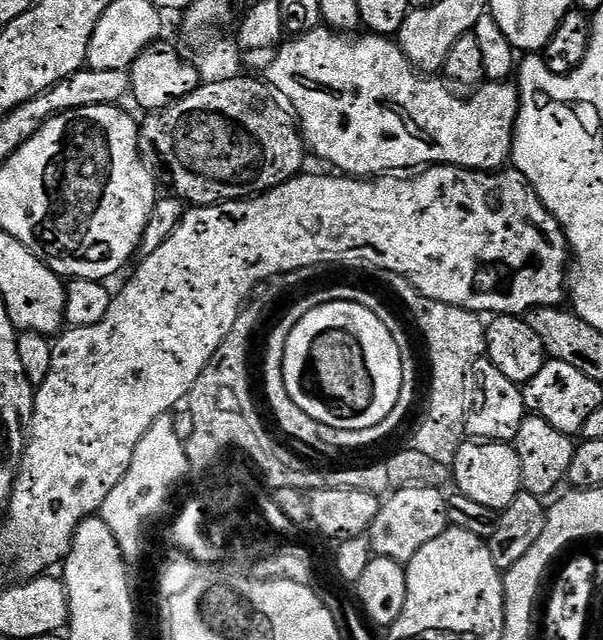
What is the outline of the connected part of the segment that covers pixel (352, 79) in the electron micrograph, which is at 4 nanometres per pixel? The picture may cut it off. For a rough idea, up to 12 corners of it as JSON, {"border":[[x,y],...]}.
{"border":[[392,38],[280,44],[266,84],[364,179],[511,161],[519,91],[462,101]]}

